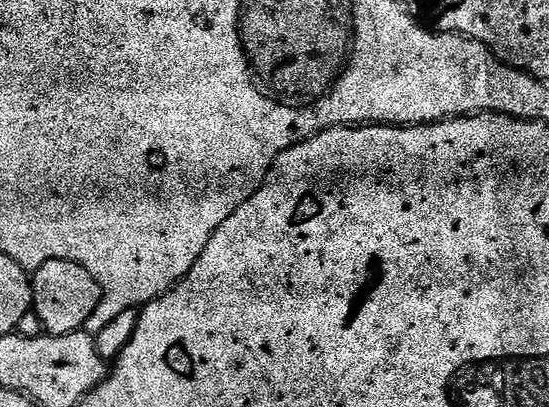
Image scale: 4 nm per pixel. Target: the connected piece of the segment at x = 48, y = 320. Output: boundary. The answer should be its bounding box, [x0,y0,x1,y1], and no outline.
[32,260,101,335]

